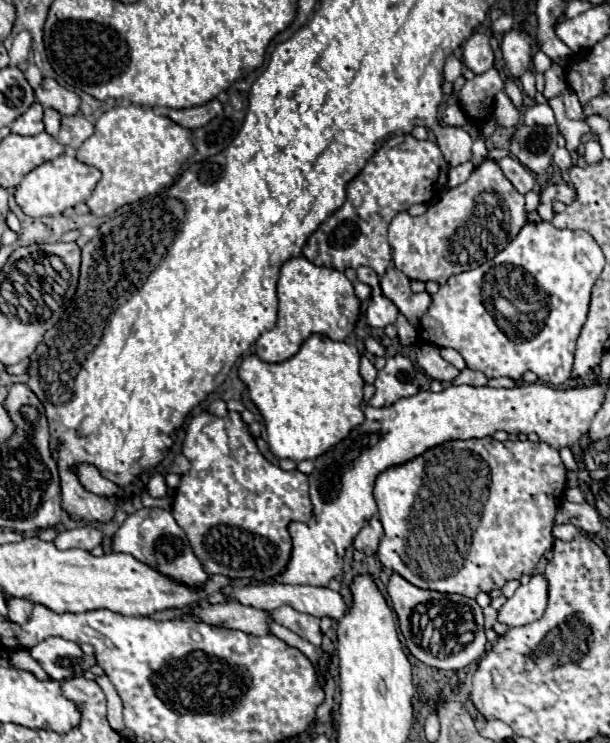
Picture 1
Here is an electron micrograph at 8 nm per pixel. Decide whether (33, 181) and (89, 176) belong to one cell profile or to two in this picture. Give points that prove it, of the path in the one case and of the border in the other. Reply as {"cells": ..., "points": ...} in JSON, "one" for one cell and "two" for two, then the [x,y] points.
{"cells":"one","points":[[61,182]]}

